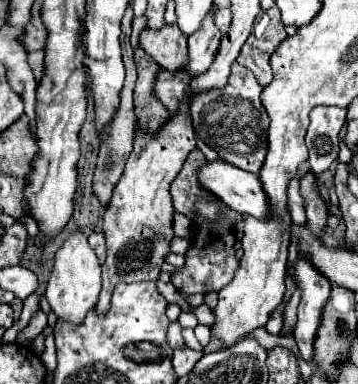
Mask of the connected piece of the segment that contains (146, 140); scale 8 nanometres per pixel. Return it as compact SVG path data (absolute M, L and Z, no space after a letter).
M182 105L182 109L172 115L172 119L166 123L166 127L162 127L156 135L144 135L144 133L136 133L134 137L134 149L126 161L124 173L120 177L120 181L114 187L112 199L106 207L104 213L104 235L106 235L106 261L102 265L102 291L100 291L100 301L96 305L96 315L98 317L106 317L108 309L110 309L110 301L112 301L112 291L118 283L136 283L136 281L156 281L160 275L160 265L164 263L164 257L168 255L168 245L172 239L172 215L174 215L174 207L172 207L172 199L170 199L170 183L174 181L174 177L180 173L188 153L196 147L194 141L194 129L192 129L192 121L188 115L188 105Z

